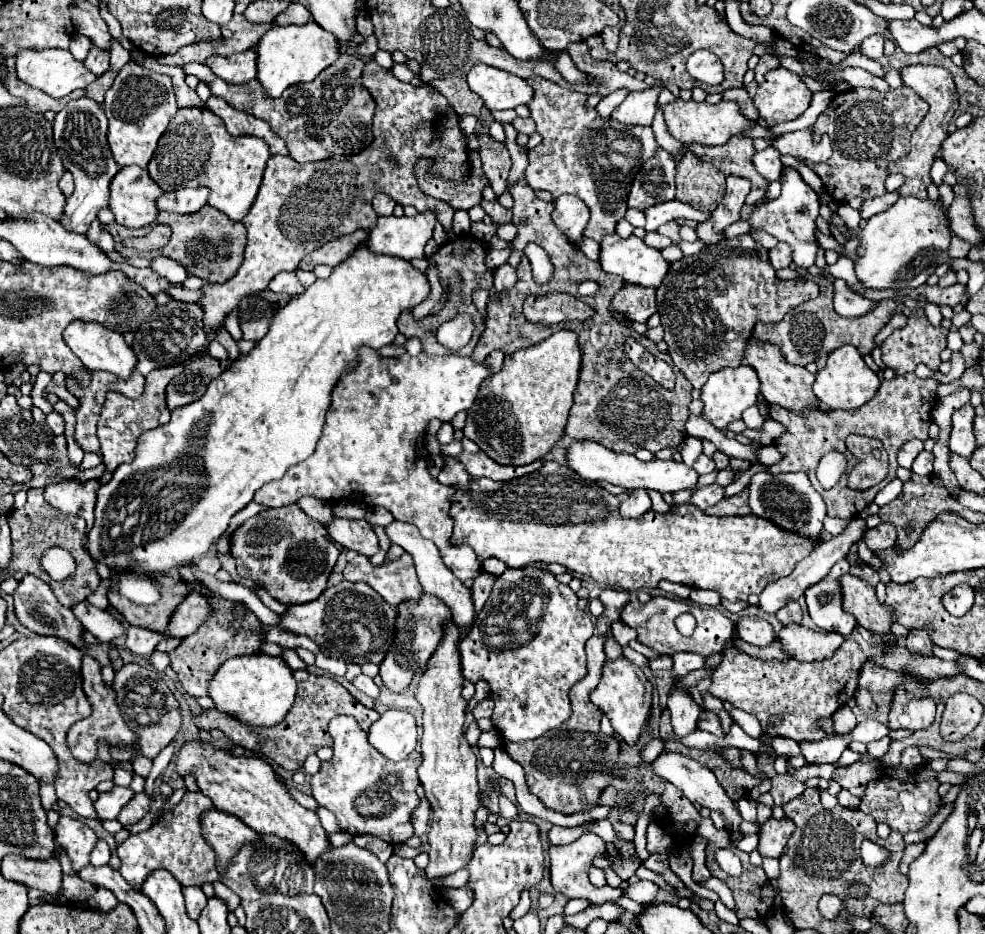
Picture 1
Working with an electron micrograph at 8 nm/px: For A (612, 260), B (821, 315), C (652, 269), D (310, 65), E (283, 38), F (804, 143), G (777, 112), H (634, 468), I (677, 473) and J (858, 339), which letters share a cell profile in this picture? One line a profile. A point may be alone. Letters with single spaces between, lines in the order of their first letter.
A C
B J
D E
F
G
H I

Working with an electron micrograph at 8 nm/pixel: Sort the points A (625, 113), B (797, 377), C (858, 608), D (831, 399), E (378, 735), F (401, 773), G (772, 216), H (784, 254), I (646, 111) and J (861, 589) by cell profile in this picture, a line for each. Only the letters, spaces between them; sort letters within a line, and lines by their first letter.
A I
B
C J
D
E
F
G
H

